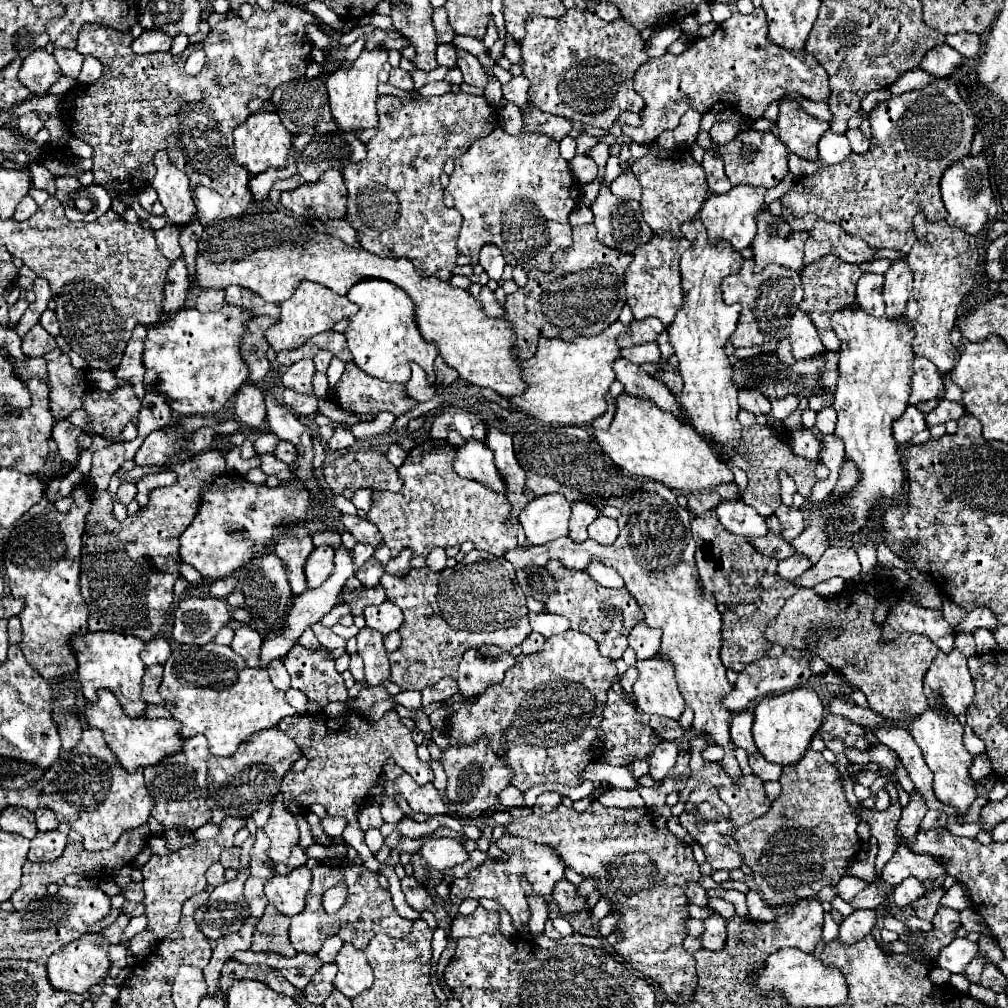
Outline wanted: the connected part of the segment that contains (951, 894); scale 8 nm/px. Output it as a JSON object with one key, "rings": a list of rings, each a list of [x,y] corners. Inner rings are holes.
{"rings":[[[956,883],[952,889],[948,889],[940,901],[940,907],[952,907],[952,909],[964,909],[964,907],[970,907],[970,897],[968,897],[968,891],[962,883]]]}

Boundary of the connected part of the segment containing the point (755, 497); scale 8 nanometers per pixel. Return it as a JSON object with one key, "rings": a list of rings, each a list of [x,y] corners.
{"rings":[[[758,423],[752,425],[752,427],[742,427],[742,439],[740,439],[740,445],[736,447],[736,453],[732,455],[730,459],[734,465],[738,465],[742,471],[746,471],[748,475],[748,487],[746,491],[742,493],[742,501],[750,507],[754,507],[760,515],[764,517],[770,517],[778,505],[782,503],[780,501],[780,485],[778,485],[778,471],[784,469],[794,481],[796,481],[796,487],[798,487],[798,493],[804,497],[804,499],[810,499],[810,493],[812,493],[812,487],[814,483],[818,481],[816,477],[816,461],[808,461],[804,457],[798,457],[790,451],[788,447],[788,431],[782,431],[780,437],[774,435],[774,431],[764,425],[760,427]]]}

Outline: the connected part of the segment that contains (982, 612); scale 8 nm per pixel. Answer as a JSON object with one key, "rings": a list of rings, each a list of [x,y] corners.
{"rings":[[[978,607],[978,609],[974,609],[974,611],[970,611],[970,613],[966,615],[964,623],[960,623],[960,631],[972,633],[972,631],[976,631],[978,627],[984,627],[984,629],[994,631],[994,629],[998,629],[1000,625],[1002,625],[1002,623],[996,619],[996,615],[992,613],[992,609],[988,609],[988,607]]]}

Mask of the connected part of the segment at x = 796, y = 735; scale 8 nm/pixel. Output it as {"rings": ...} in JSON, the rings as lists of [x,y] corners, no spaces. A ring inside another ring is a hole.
{"rings":[[[796,687],[792,691],[766,697],[756,705],[756,711],[754,711],[752,731],[754,731],[756,747],[770,763],[794,765],[810,745],[812,737],[818,733],[822,721],[824,721],[824,707],[816,691],[810,687]]]}

